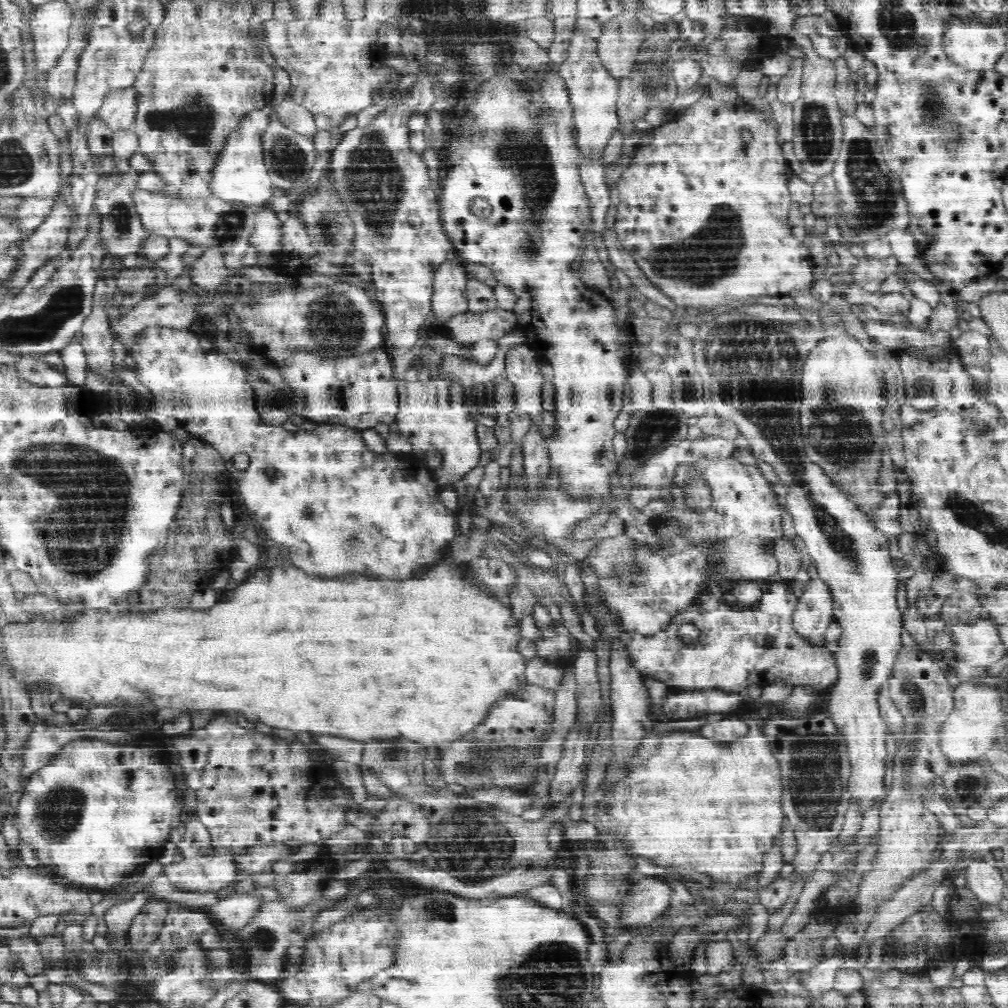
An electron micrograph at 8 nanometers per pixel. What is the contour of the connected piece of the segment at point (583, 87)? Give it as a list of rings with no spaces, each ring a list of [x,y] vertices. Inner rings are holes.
[[[576,30],[570,39],[566,60],[558,65],[566,85],[570,89],[570,98],[575,108],[577,125],[577,142],[584,159],[602,160],[602,153],[614,132],[619,128],[617,116],[617,90],[619,82],[610,76],[607,68],[601,63],[597,53],[597,39],[586,36]]]

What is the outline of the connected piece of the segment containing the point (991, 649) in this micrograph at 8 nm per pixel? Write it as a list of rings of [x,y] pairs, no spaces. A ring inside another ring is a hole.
[[[986,618],[982,622],[970,624],[970,626],[956,625],[950,627],[950,631],[954,630],[954,637],[956,637],[956,652],[962,658],[962,664],[958,662],[958,666],[954,670],[956,676],[982,676],[984,666],[1000,660],[1004,654],[1004,646],[998,638],[996,628],[992,626],[992,620]],[[988,620],[988,622],[986,622]]]

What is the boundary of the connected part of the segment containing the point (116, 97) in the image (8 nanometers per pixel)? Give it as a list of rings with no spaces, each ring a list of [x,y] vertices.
[[[133,87],[124,91],[114,91],[106,95],[102,107],[95,118],[106,126],[108,131],[116,133],[131,129],[135,116],[135,90]]]

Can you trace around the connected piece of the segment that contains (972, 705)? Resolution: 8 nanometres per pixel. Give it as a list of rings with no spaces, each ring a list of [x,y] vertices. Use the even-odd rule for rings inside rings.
[[[964,682],[956,688],[956,706],[950,714],[948,720],[942,722],[938,728],[938,744],[940,752],[950,760],[950,762],[962,762],[962,760],[972,760],[978,758],[988,750],[986,744],[996,738],[996,726],[1002,724],[1002,712],[998,712],[998,700],[996,694],[988,688],[974,686],[972,682]]]

